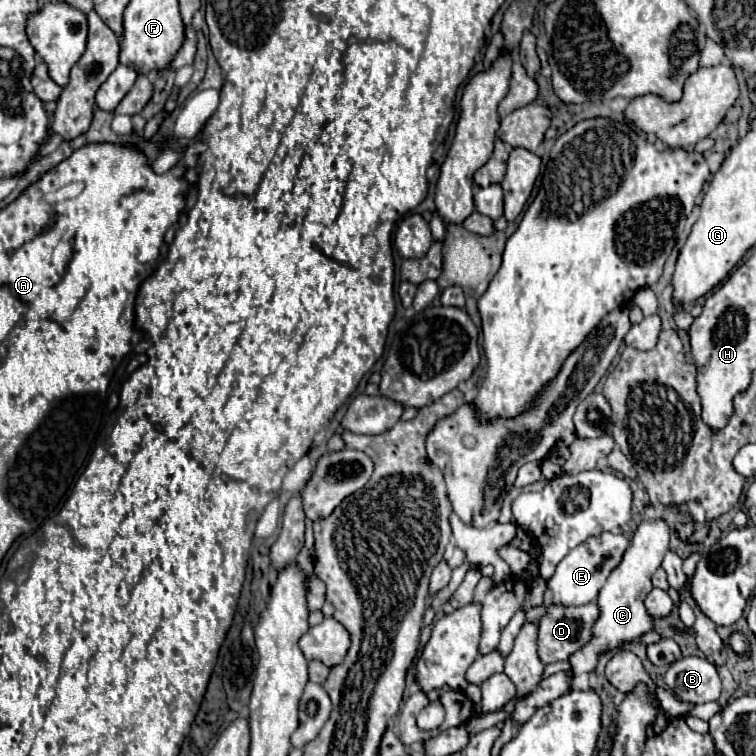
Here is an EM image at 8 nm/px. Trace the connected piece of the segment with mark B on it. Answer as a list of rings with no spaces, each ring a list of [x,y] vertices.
[[[699,656],[675,660],[665,672],[665,682],[677,698],[693,704],[717,700],[721,692],[721,678],[715,666]]]

